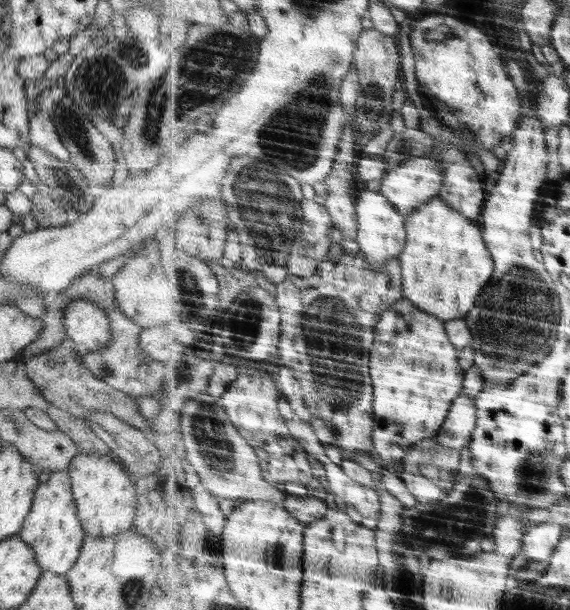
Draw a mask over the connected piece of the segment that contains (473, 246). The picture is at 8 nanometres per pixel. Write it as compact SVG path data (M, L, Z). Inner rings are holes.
M441 197L433 198L408 216L408 245L400 258L404 297L415 302L421 310L447 322L466 318L496 274L496 259L483 237L482 221L469 219Z

